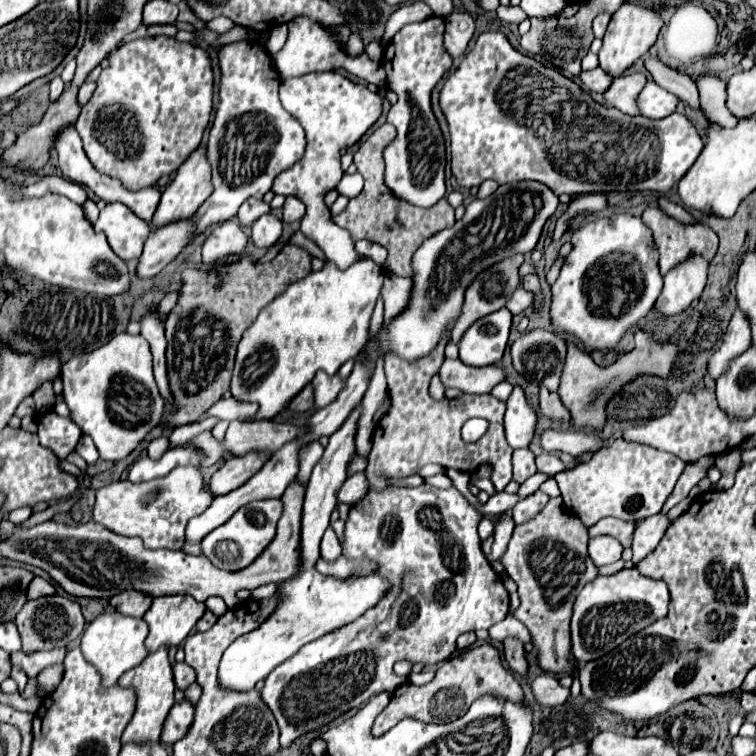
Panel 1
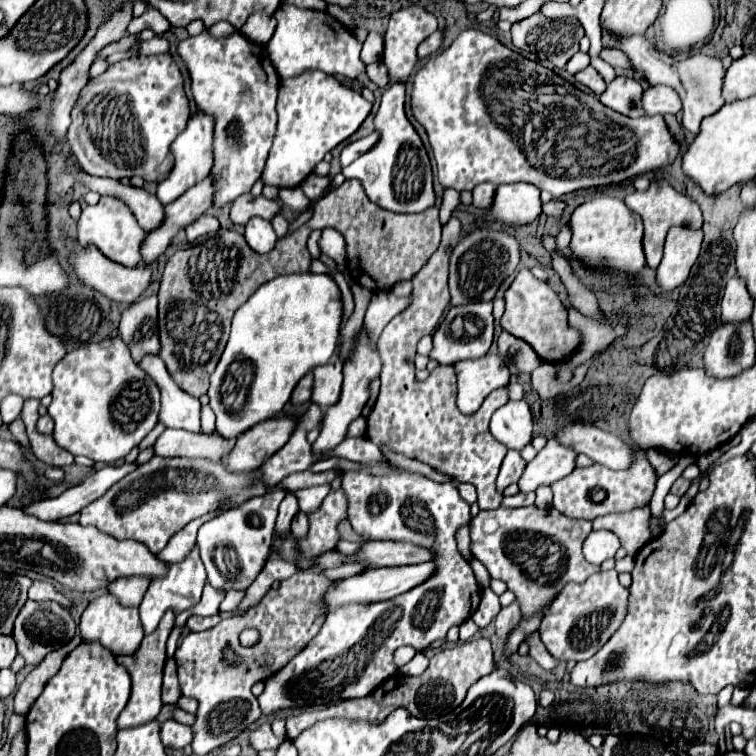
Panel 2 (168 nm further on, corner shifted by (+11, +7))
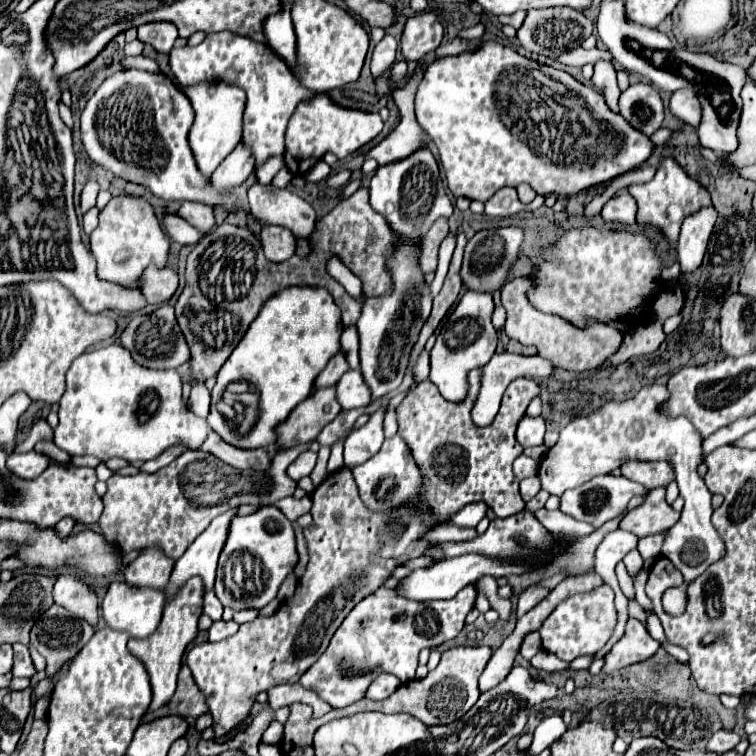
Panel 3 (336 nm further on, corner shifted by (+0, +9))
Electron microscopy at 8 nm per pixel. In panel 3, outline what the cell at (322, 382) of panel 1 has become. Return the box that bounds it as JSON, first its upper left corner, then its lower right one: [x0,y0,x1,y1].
[336,370,372,410]

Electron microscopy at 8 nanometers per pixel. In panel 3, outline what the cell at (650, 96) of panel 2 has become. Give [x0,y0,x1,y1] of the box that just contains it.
[670,90,702,128]

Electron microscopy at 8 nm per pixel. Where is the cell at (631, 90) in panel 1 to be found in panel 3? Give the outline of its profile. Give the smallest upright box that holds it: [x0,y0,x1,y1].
[620,84,664,134]

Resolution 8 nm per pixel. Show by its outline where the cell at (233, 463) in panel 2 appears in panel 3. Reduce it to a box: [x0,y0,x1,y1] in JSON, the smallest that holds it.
[278,386,342,448]

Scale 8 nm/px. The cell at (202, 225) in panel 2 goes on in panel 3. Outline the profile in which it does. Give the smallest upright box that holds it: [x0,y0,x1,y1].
[178,202,214,232]

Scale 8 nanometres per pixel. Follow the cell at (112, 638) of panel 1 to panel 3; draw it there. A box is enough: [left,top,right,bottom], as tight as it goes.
[102,582,166,638]

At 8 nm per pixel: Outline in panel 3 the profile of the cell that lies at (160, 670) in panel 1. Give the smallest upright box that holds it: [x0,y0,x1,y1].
[128,576,204,710]

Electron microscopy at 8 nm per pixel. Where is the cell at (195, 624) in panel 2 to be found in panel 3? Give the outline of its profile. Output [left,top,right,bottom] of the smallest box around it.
[210,620,238,642]

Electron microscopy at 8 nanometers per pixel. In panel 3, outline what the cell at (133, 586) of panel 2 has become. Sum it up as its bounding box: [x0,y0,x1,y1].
[124,548,174,590]

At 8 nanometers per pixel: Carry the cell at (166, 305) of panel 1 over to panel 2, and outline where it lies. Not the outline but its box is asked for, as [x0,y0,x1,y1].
[119,296,159,362]

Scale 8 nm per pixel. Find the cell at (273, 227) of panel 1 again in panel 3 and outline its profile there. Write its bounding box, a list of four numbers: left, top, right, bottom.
[262,226,296,262]

